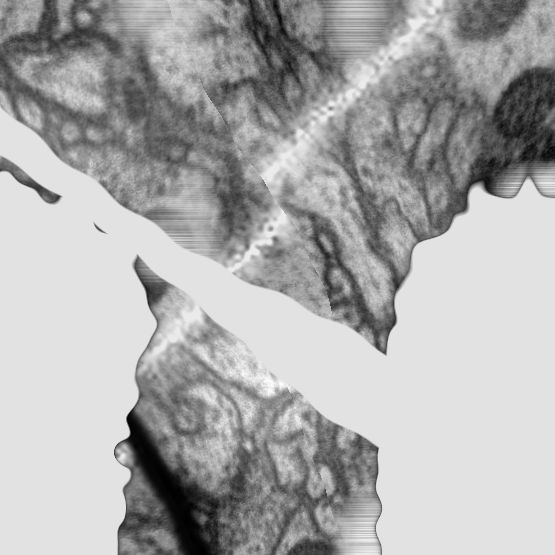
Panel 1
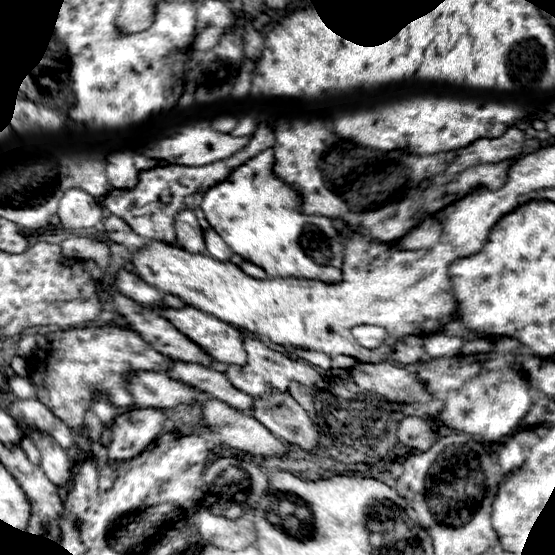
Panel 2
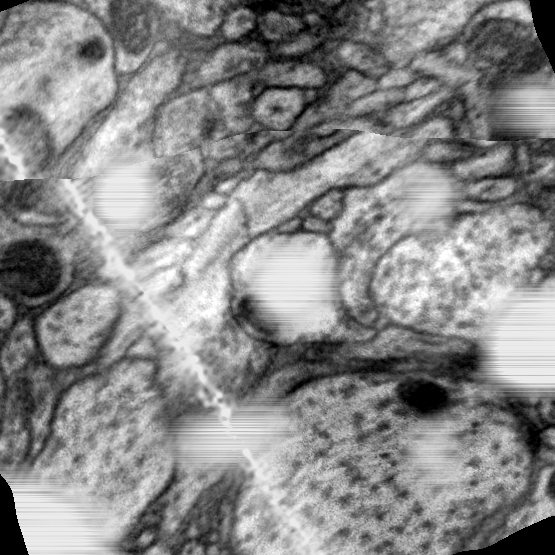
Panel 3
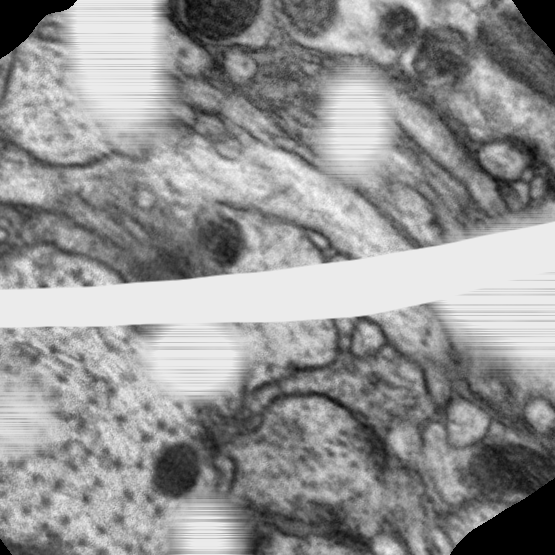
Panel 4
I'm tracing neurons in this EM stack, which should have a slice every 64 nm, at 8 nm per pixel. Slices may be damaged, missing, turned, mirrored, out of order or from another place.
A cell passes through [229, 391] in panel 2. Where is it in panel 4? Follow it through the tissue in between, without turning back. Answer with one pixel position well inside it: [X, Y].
[448, 186]

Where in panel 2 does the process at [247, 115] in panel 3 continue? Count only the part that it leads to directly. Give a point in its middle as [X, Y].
[262, 364]

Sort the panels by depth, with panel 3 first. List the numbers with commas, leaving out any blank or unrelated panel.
3, 4, 2, 1

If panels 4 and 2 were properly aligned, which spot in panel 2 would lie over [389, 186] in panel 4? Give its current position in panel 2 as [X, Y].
[240, 354]

